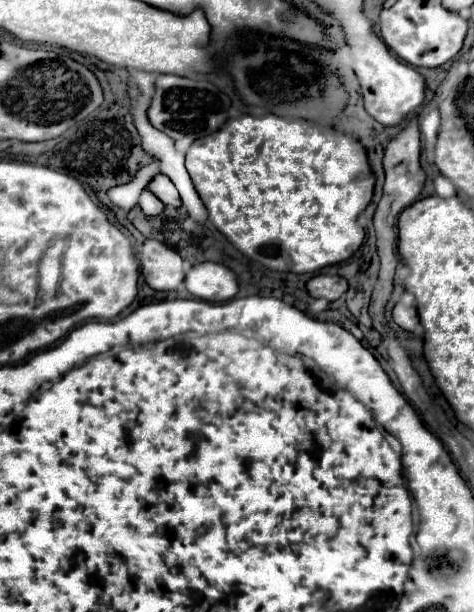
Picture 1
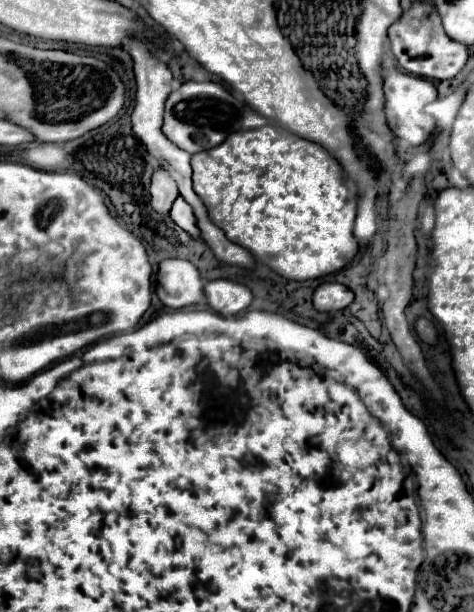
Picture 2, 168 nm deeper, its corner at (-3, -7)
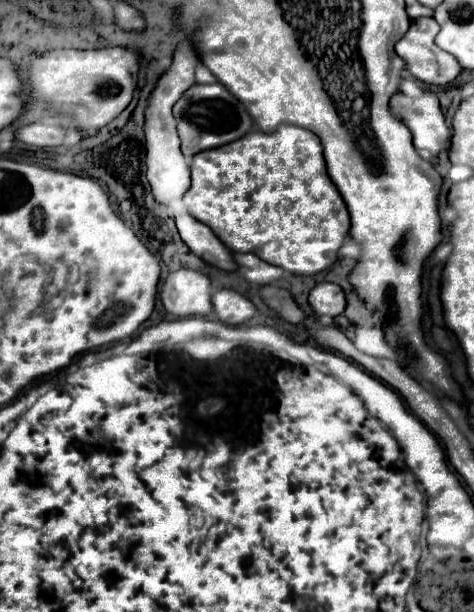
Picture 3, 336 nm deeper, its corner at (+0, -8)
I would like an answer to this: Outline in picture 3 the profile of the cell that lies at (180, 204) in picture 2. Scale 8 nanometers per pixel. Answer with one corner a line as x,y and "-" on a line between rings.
189,214
187,216
177,216
175,222
177,222
177,228
179,228
181,240
189,246
189,250
195,256
199,256
207,264
211,264
215,268
221,268
225,272
235,272
237,270
237,264
231,256
233,252
227,250
219,242
219,238
211,232
209,226
201,224
199,220
195,220

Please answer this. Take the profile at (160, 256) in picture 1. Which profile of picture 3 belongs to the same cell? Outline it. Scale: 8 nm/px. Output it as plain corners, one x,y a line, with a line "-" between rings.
179,268
171,272
163,284
161,302
175,318
211,316
211,280
203,272

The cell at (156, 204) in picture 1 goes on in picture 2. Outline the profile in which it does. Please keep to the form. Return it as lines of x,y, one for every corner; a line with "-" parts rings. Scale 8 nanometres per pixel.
154,167
152,185
150,185
150,205
156,213
168,213
174,199
178,197
176,183
168,177
168,173
162,167

